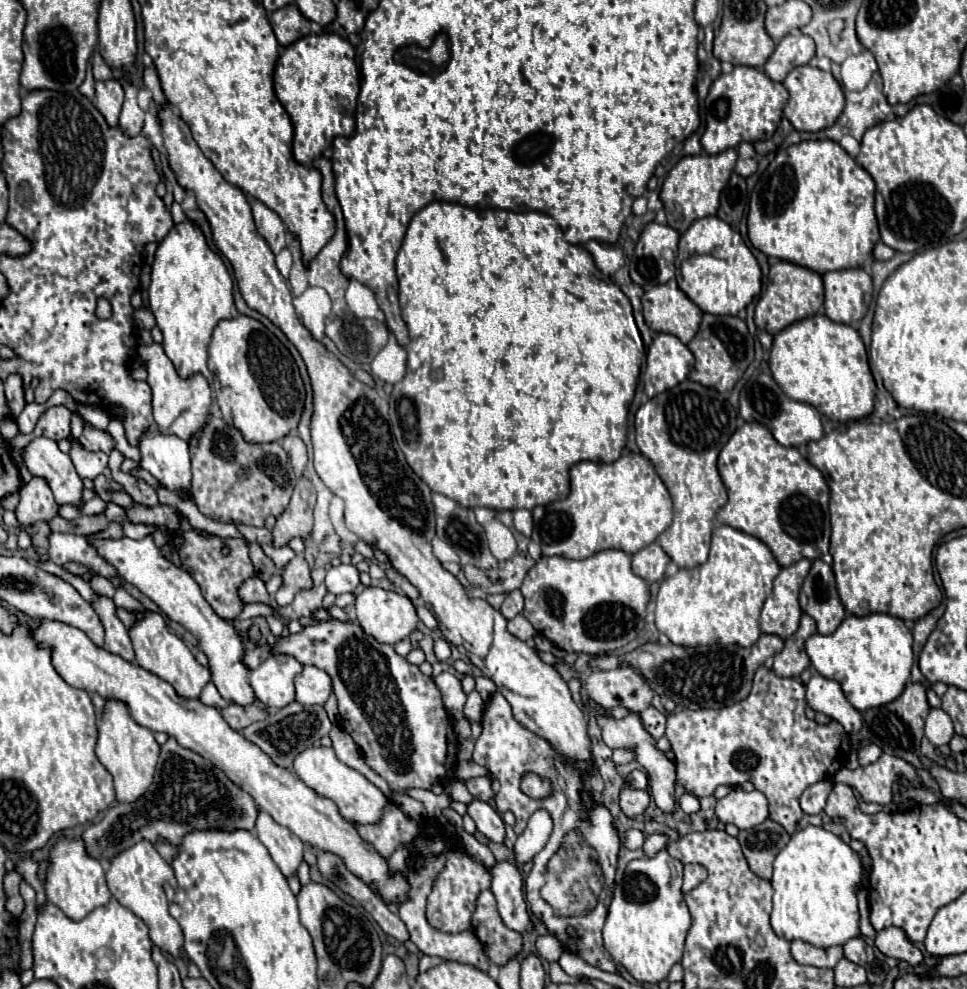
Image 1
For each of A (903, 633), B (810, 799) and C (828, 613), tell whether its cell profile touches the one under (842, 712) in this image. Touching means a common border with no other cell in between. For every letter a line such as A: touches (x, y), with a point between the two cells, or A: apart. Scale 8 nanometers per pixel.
A: touches (841, 691)
B: apart
C: apart

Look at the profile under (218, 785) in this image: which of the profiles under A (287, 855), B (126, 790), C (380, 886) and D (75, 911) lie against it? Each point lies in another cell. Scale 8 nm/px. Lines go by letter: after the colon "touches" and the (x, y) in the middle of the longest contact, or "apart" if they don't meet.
A: touches (255, 819)
B: touches (150, 781)
C: touches (217, 767)
D: touches (88, 851)

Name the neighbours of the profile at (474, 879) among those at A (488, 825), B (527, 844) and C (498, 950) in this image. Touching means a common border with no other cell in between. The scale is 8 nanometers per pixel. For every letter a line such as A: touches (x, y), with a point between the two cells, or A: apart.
A: apart
B: apart
C: touches (474, 906)

